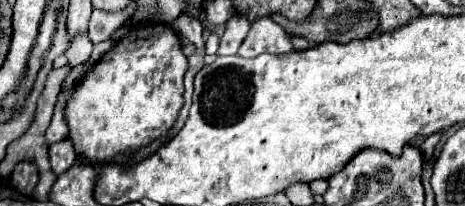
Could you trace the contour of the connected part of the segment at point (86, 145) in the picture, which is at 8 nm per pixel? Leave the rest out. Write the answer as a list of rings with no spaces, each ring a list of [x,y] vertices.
[[[152,24],[152,26],[132,28],[128,36],[116,42],[116,46],[110,52],[106,52],[100,58],[100,62],[94,64],[94,68],[90,68],[84,74],[74,94],[68,98],[64,116],[70,130],[68,138],[72,140],[76,154],[88,160],[108,160],[116,154],[138,150],[148,142],[168,134],[184,102],[182,94],[184,94],[186,70],[188,70],[188,58],[182,52],[178,34],[170,26]]]

